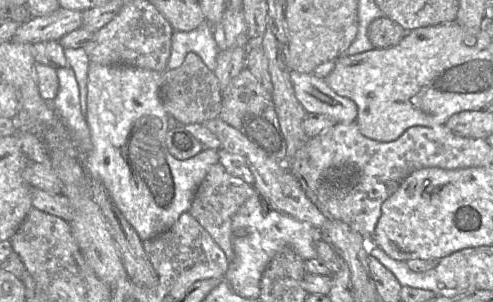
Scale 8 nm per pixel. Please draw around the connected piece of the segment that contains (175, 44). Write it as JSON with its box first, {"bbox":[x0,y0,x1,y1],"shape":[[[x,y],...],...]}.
{"bbox":[167,22,218,72],"shape":[[[207,22],[201,23],[196,29],[189,32],[174,31],[167,69],[177,69],[189,53],[194,53],[209,70],[214,72],[217,66],[218,52],[212,26]]]}

